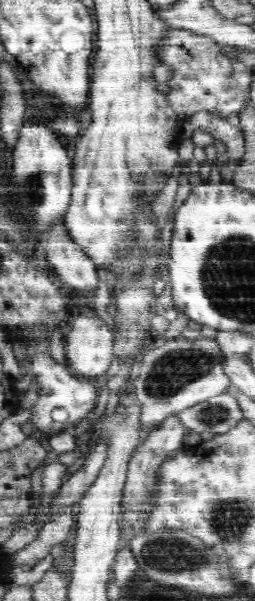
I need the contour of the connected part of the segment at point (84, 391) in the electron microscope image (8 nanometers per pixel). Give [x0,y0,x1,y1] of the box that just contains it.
[30,356,100,436]

